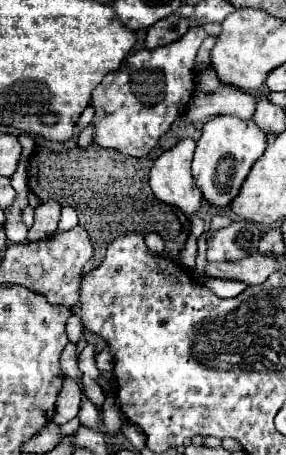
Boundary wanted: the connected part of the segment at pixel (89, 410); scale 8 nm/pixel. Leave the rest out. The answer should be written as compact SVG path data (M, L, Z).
M82 398L80 412L78 412L78 420L80 420L80 424L82 424L82 426L92 428L92 430L98 430L100 422L102 422L98 408L96 408L88 398Z

